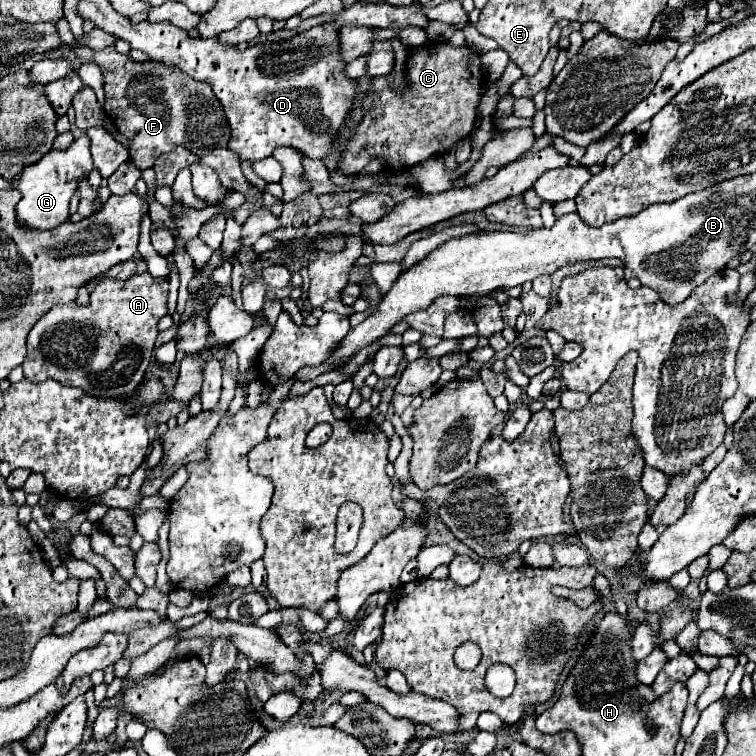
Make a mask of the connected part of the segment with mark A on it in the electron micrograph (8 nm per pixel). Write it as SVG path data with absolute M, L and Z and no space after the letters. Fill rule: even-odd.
M150 273L132 275L126 281L100 279L94 293L90 295L90 305L80 307L76 303L56 305L48 315L44 315L28 335L28 355L22 363L24 377L32 383L42 383L46 379L60 381L68 387L78 387L94 397L126 399L136 393L144 383L146 369L152 361L152 349L158 337L158 321L168 313L168 281L154 279Z

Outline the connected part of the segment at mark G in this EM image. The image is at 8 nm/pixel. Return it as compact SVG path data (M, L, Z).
M82 133L68 149L50 151L36 165L24 169L24 173L16 179L14 187L22 193L20 203L16 205L18 221L28 229L52 229L70 219L70 199L80 183L80 179L88 177L92 171L92 155L90 155L90 137Z

